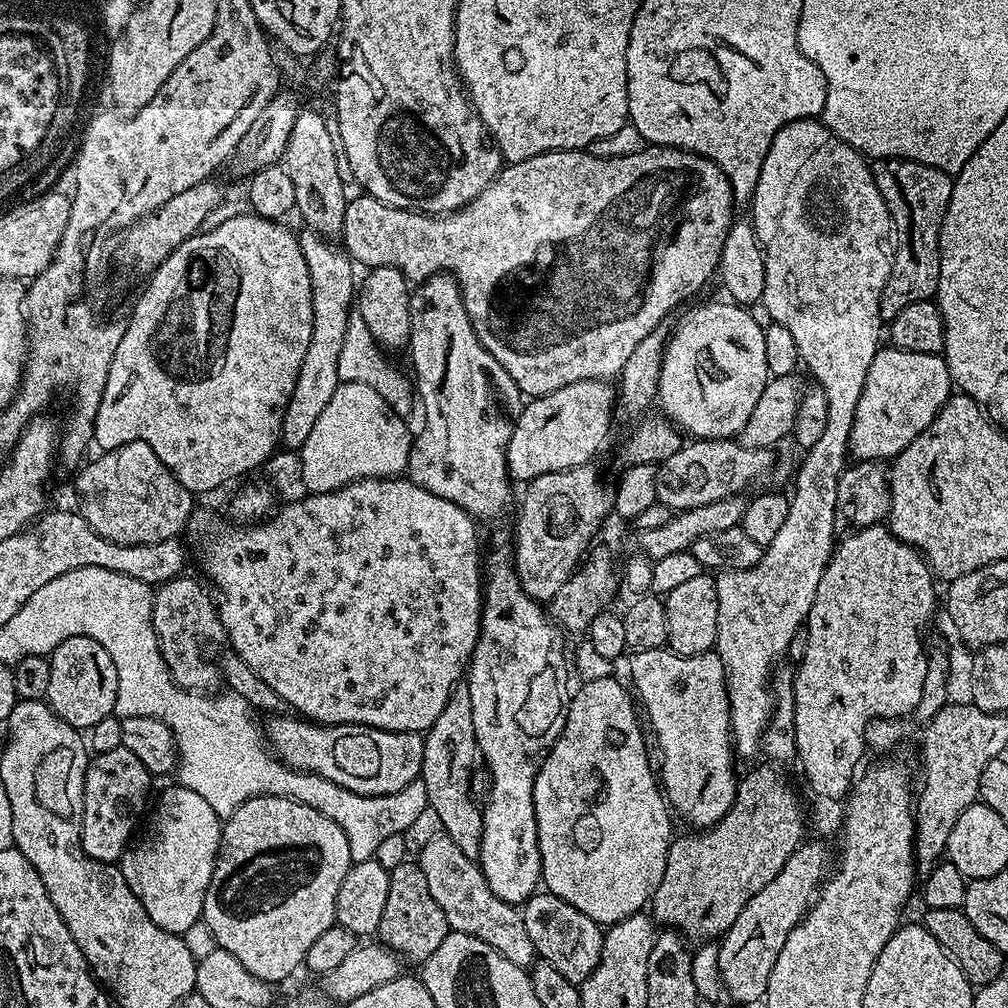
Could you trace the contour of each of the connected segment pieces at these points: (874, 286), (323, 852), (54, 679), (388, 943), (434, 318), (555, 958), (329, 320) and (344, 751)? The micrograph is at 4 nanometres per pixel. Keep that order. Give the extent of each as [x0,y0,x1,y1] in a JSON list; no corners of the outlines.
[[714,118,894,757],[203,796,352,980],[46,635,118,730],[378,859,449,966],[407,274,517,521],[522,890,604,986],[280,231,358,450],[266,714,424,795]]

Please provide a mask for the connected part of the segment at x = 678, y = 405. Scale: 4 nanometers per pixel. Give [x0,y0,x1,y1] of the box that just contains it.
[656,302,769,440]

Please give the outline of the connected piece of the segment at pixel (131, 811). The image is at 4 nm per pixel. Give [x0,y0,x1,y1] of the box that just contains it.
[82,748,154,864]

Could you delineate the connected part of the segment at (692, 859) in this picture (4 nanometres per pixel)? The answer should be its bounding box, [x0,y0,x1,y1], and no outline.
[650,767,805,942]

